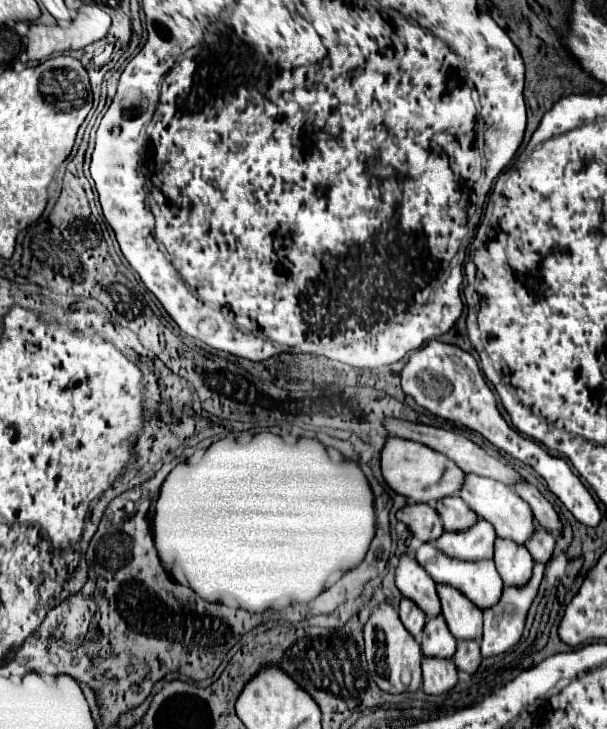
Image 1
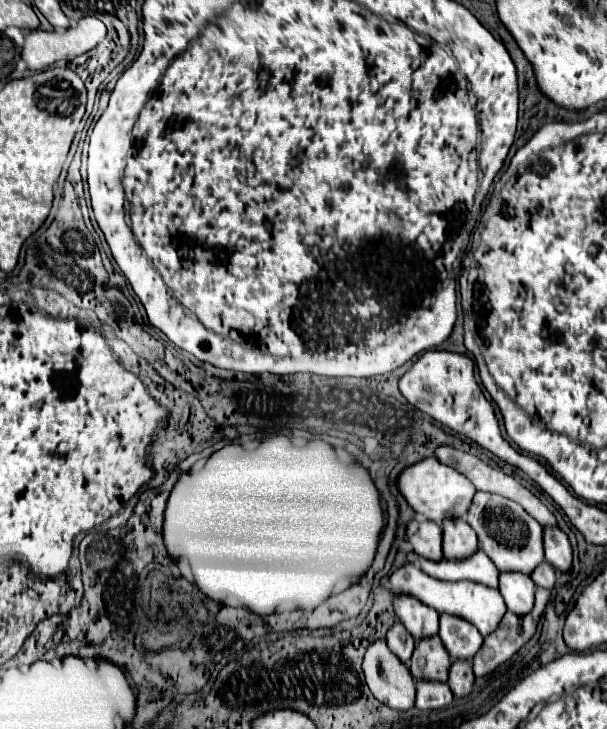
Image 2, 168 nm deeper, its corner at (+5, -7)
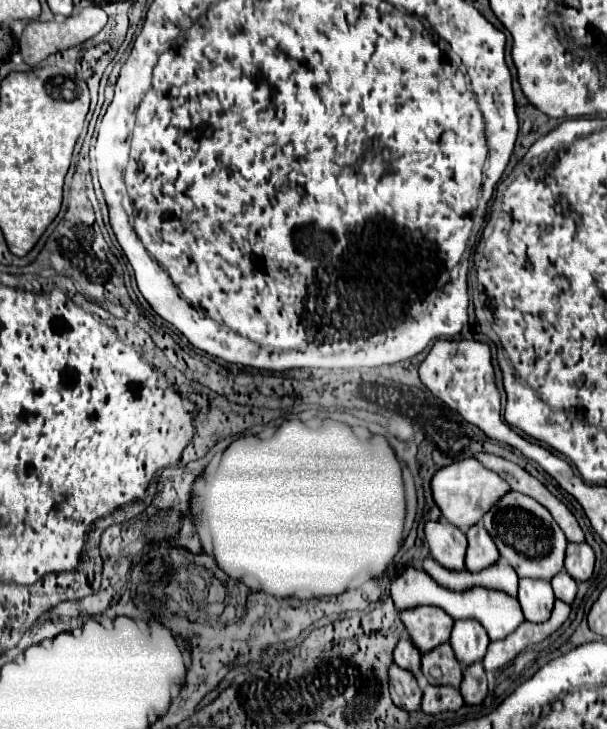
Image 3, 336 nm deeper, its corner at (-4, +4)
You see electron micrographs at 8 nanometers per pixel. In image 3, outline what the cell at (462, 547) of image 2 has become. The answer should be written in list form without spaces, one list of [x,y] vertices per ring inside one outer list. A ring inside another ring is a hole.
[[[474,525],[466,533],[468,537],[468,553],[466,553],[466,569],[472,569],[472,573],[478,573],[480,569],[486,569],[488,565],[494,565],[500,557],[494,541],[488,537],[488,531],[484,525]]]

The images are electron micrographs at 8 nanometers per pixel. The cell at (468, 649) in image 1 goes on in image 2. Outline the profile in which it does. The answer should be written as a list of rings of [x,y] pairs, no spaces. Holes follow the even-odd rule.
[[[453,660],[451,668],[449,668],[449,688],[451,692],[461,698],[467,696],[471,692],[471,684],[473,684],[475,676],[473,676],[473,668],[469,660]]]

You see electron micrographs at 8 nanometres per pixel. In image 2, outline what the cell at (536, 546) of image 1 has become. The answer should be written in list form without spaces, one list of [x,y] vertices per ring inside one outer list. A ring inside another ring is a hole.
[[[543,560],[543,564],[539,564],[539,568],[535,568],[535,572],[531,574],[531,578],[533,578],[533,582],[537,586],[543,586],[543,588],[551,590],[553,584],[555,584],[555,568],[551,568],[551,564],[547,564]]]

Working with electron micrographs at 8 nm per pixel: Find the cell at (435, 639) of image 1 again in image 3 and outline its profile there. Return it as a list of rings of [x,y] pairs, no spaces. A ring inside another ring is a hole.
[[[450,643],[422,655],[422,673],[432,685],[450,685],[454,689],[460,687],[462,665],[456,661]]]

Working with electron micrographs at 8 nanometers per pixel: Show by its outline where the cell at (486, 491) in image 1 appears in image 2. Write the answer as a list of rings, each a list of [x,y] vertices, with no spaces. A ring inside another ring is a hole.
[[[475,492],[475,500],[467,510],[467,522],[475,530],[481,548],[493,560],[501,572],[525,572],[531,574],[533,568],[543,560],[543,526],[535,522],[519,504],[489,492]]]

